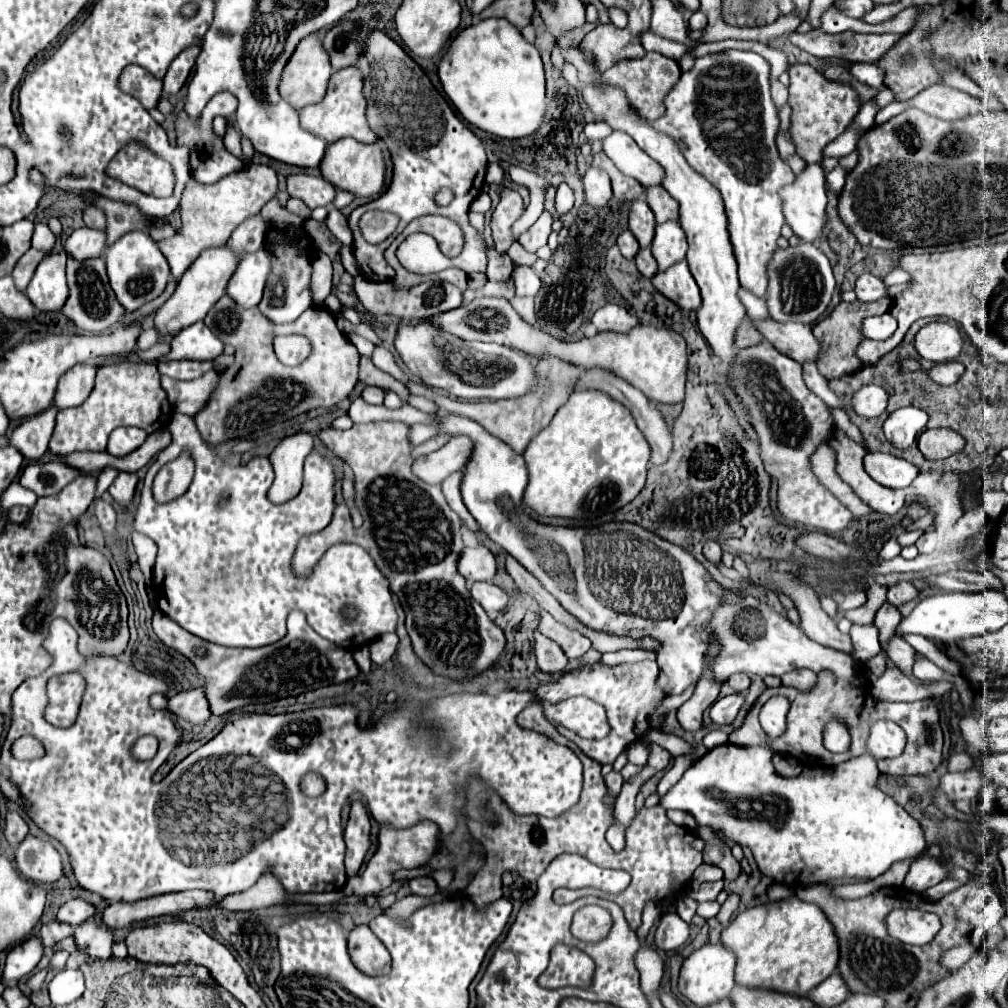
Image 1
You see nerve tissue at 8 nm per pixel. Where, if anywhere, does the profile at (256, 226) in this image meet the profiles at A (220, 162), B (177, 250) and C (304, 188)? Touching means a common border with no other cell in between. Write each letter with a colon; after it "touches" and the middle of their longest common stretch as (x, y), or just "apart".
A: apart
B: touches (241, 223)
C: apart

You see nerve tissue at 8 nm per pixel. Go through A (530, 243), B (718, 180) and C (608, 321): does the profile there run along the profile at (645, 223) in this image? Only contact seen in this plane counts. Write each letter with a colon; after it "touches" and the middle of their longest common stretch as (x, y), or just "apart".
A: apart
B: apart
C: apart

